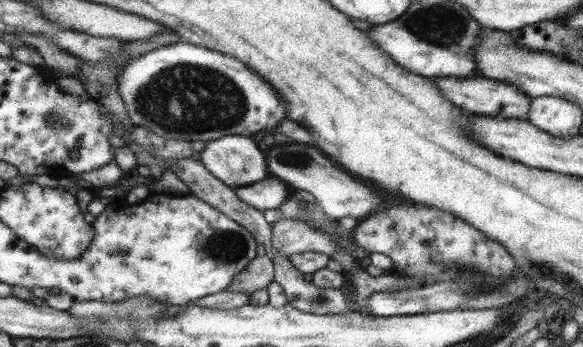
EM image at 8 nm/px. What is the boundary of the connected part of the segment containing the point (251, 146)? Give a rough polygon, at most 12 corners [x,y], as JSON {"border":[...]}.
{"border":[[222,137],[200,163],[230,189],[270,175],[256,137]]}

